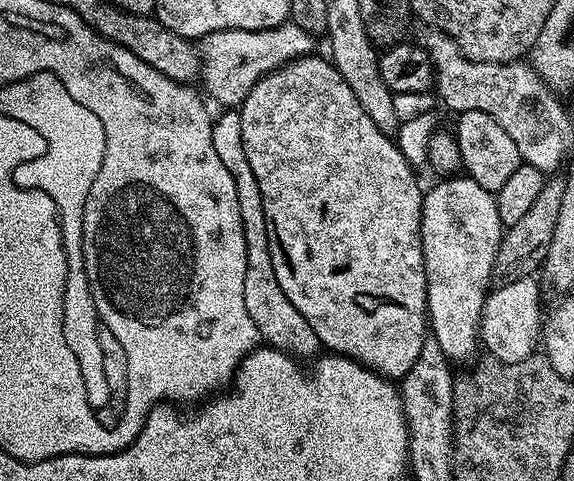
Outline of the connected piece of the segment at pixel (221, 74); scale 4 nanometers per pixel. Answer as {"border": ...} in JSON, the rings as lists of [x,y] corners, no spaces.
{"border":[[[285,22],[266,30],[222,30],[206,34],[198,41],[200,80],[203,91],[213,96],[220,106],[239,106],[250,90],[266,74],[281,68],[291,60],[307,56],[313,51],[314,36],[298,25]]]}

